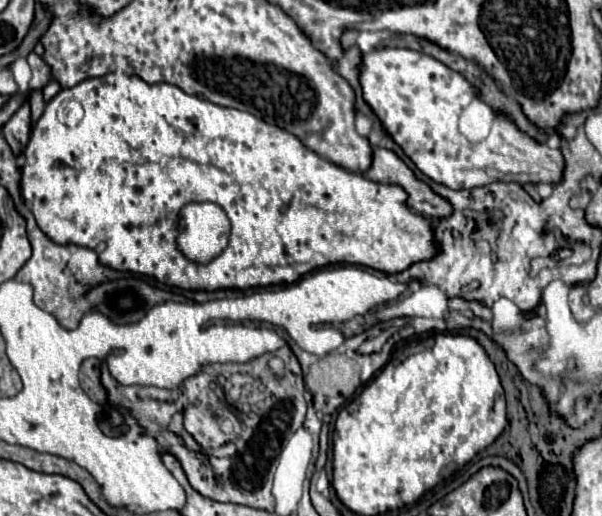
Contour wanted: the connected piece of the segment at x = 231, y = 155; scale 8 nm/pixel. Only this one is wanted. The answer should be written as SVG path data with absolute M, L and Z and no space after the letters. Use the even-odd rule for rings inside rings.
M107 73L103 77L85 79L71 89L63 89L45 105L45 111L39 117L39 121L35 123L31 139L29 139L23 155L25 155L27 163L21 167L21 197L25 199L27 207L35 215L39 229L43 233L47 233L47 237L51 237L53 241L59 241L61 245L73 243L79 247L93 249L99 257L99 263L105 267L111 267L115 271L131 271L131 273L147 275L165 285L179 287L179 289L215 291L215 289L251 289L251 287L269 287L269 285L293 285L305 273L309 273L317 267L331 265L331 263L365 265L365 267L371 267L371 269L377 269L377 271L383 271L389 275L389 273L399 273L399 271L407 269L407 265L411 265L415 261L431 259L437 253L437 249L433 245L431 219L413 215L407 209L407 205L405 205L407 193L403 193L403 189L399 189L399 185L385 185L385 183L365 179L361 173L347 171L347 169L319 157L315 151L301 145L301 141L295 135L287 133L275 125L267 125L265 121L259 121L257 117L253 117L247 111L213 105L195 95L187 95L179 87L169 85L169 83L147 85L139 77L117 77L115 73ZM67 99L77 99L85 109L83 121L75 127L67 127L57 121L57 107ZM187 201L215 201L215 203L223 205L227 217L231 219L229 247L215 261L211 261L207 265L195 265L195 263L187 261L183 255L179 255L179 251L175 249L173 223L179 215L179 209L183 205L187 205Z

